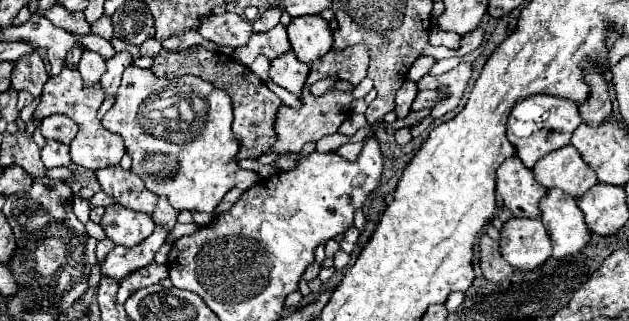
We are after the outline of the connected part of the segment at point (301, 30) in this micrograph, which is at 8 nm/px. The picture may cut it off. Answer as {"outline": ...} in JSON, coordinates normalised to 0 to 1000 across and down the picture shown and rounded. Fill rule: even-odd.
{"outline":[[[474,50],[458,75],[458,118],[474,187],[496,199],[528,150],[528,93],[512,50]]]}

